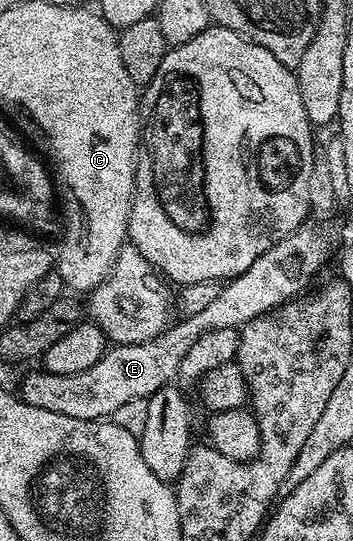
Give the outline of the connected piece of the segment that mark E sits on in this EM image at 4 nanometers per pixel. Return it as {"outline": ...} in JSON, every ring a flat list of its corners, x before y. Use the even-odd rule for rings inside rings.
{"outline":[[304,224,284,240,268,248,268,252,264,252,256,260,256,264,248,268,248,272,229,279,223,285,220,296,208,303,203,311,187,315,179,319,180,322,175,321,152,340,109,347,100,360,84,372,32,372,23,380,21,388,18,388,19,395,22,401,33,407,59,412,72,419,107,419,130,400,146,399,162,386,171,383,177,377,180,361,185,353,206,332,216,328,238,330,252,319,260,318,263,314,269,314,297,299,305,291,302,289,306,284,313,280,314,273,325,264,329,250,330,246,325,238,318,235,310,224]]}

